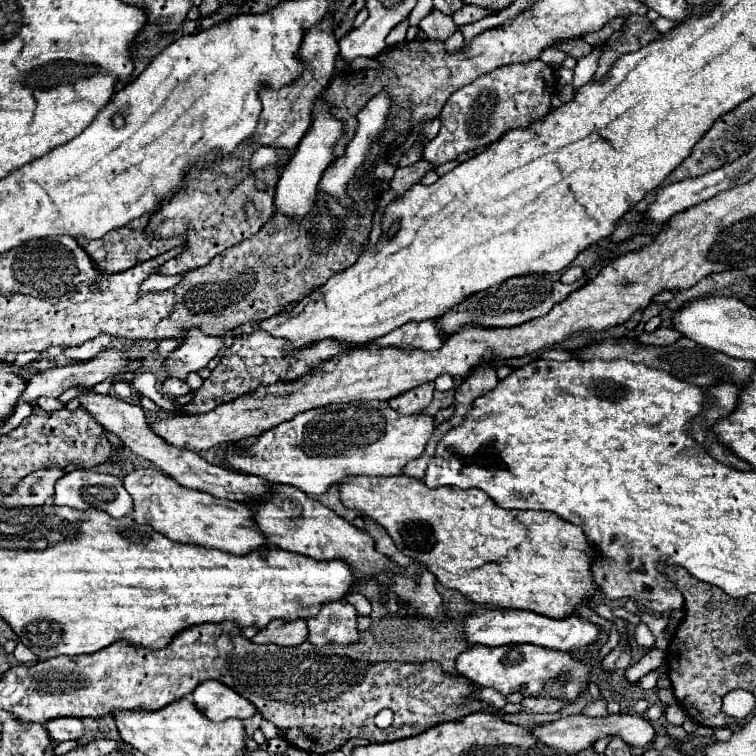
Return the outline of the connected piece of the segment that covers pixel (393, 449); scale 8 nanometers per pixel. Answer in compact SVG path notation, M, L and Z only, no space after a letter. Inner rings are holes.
M371 400L371 402L353 402L337 404L337 408L315 408L313 412L303 412L301 416L289 420L289 424L279 424L263 436L253 436L237 442L237 452L233 446L227 446L223 460L237 472L255 474L271 484L289 484L299 488L305 494L319 496L325 494L333 484L341 484L351 476L397 476L403 472L405 464L425 450L427 440L431 438L435 426L433 416L413 414L413 416L395 416L395 410L389 408L389 402Z

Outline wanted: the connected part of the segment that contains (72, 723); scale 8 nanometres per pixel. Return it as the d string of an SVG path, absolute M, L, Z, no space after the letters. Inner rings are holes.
M53 718L47 724L43 724L51 740L63 742L63 740L77 740L83 736L83 722L79 718Z

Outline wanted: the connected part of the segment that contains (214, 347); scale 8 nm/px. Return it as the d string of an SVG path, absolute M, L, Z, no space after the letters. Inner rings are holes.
M189 332L189 338L183 340L183 346L165 360L169 376L187 378L189 372L205 368L221 350L223 338L211 338L203 332Z

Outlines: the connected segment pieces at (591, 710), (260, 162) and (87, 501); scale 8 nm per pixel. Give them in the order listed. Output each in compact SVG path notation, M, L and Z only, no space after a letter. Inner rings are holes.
M605 698L593 700L593 702L583 710L583 714L585 714L585 716L591 716L591 718L605 716L605 714L607 714L607 702L605 702Z
M269 146L259 148L259 150L253 154L253 158L251 158L251 168L253 168L253 172L261 170L265 164L275 164L275 162L281 158L281 154L283 154L283 152L277 152L275 148L269 148Z
M73 470L67 472L55 488L55 504L59 506L71 506L77 510L87 510L87 508L99 508L107 512L113 518L127 516L133 510L133 500L129 492L123 488L123 480L119 476L111 474L101 474L95 470Z

